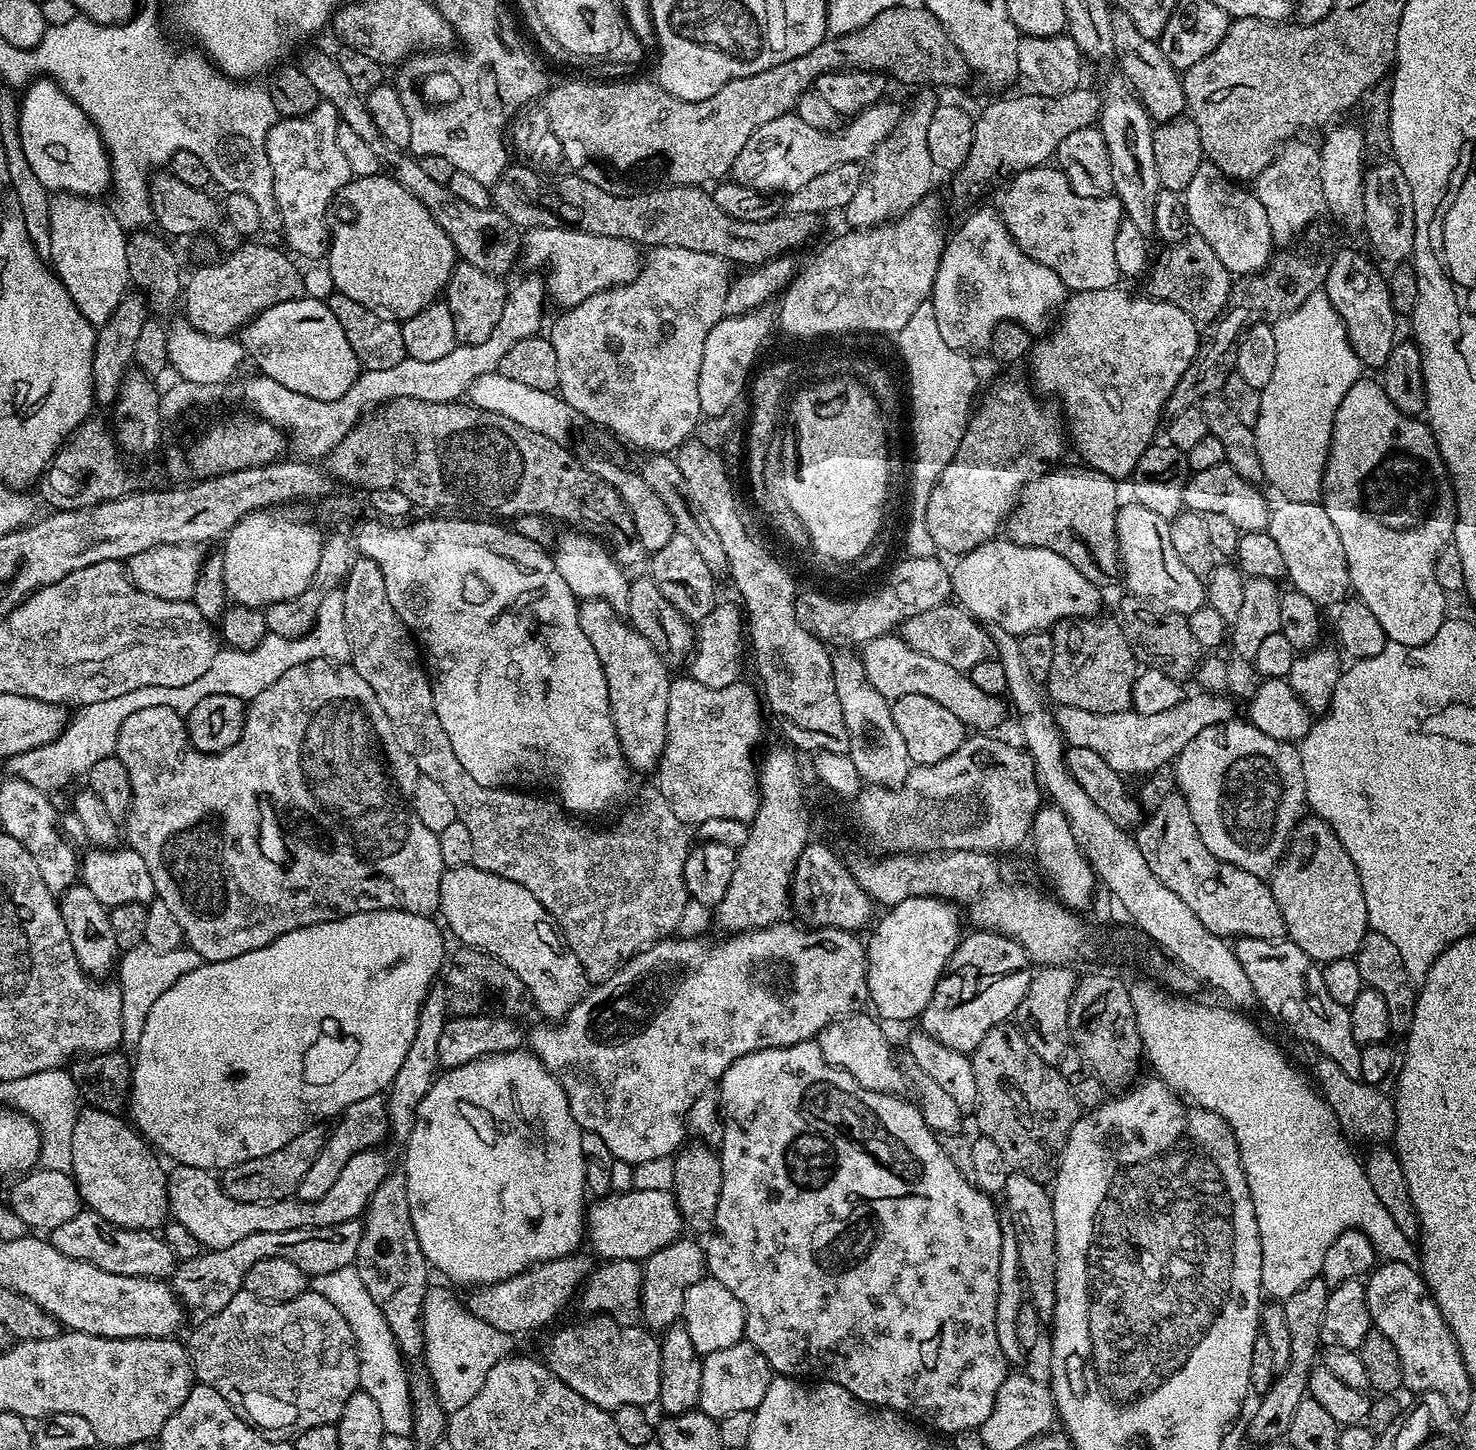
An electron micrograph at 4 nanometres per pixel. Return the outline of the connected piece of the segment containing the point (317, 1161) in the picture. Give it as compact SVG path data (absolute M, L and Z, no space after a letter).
M383 1095L362 1098L362 1102L354 1102L354 1106L350 1106L346 1111L340 1113L332 1126L332 1132L330 1128L327 1133L324 1147L314 1158L310 1170L306 1170L306 1175L302 1177L302 1182L298 1186L296 1196L301 1200L322 1198L322 1194L326 1194L326 1190L330 1190L330 1186L334 1186L334 1182L338 1182L338 1178L344 1173L346 1162L350 1162L350 1158L354 1158L354 1154L385 1143L384 1135L387 1137L390 1132L388 1101Z

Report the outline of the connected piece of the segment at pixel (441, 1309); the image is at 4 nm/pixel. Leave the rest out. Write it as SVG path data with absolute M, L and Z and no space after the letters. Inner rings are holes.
M429 1287L424 1299L422 1327L424 1330L423 1363L428 1363L427 1375L431 1376L436 1393L445 1413L457 1412L478 1390L482 1390L482 1382L486 1382L486 1374L499 1360L513 1355L513 1333L494 1330L490 1322L482 1322L474 1313L468 1311L452 1297L453 1289Z

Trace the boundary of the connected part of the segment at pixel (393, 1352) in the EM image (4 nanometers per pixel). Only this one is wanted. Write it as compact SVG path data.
M349 1266L342 1270L334 1270L330 1274L311 1277L310 1288L311 1291L322 1294L322 1298L326 1298L331 1302L334 1310L338 1310L338 1314L342 1314L342 1318L346 1318L346 1322L356 1339L356 1349L358 1350L358 1358L360 1359L360 1388L366 1394L370 1394L370 1398L374 1398L374 1403L378 1405L378 1410L382 1413L384 1431L390 1434L411 1433L412 1395L408 1393L410 1376L404 1373L406 1364L402 1359L399 1346L396 1345L394 1334L390 1330L390 1326L386 1324L386 1318L382 1314L382 1310L378 1310L374 1298L370 1298L370 1294L366 1290L366 1286L362 1286L362 1278L358 1274L356 1267Z

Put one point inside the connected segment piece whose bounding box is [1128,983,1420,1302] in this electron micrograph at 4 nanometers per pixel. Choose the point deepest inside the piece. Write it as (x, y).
(1307, 1187)

